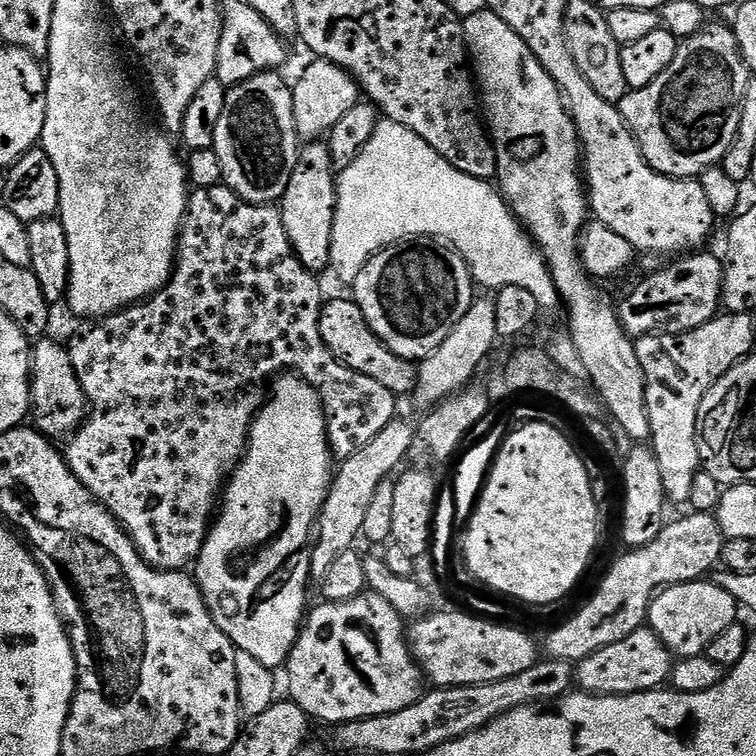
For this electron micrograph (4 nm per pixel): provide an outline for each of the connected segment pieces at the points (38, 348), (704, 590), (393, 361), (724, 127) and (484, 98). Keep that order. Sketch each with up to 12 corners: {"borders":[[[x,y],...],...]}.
{"borders":[[[37,339],[30,420],[49,438],[75,433],[88,399],[67,347]],[[702,579],[657,592],[646,624],[673,657],[703,656],[737,602]],[[329,299],[322,342],[398,398],[417,365],[376,337],[355,299]],[[705,23],[619,104],[644,161],[698,178],[738,134],[750,79]],[[490,10],[464,44],[498,191],[552,272],[601,405],[650,437],[644,375],[580,261],[580,136]]]}

